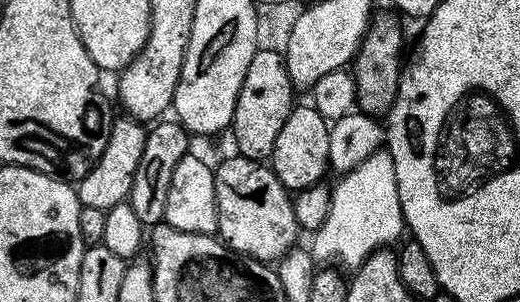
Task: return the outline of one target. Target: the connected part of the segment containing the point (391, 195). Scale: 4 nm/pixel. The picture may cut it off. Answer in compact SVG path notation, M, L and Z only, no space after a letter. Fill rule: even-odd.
M385 147L378 148L370 158L365 159L354 170L341 174L336 181L338 182L333 183L330 190L331 203L328 207L327 218L324 219L323 225L312 233L312 239L314 239L312 252L315 262L333 263L338 267L347 265L347 270L353 271L364 264L370 258L370 254L376 250L393 246L393 241L397 242L403 236L401 233L404 233L396 171L390 150Z

